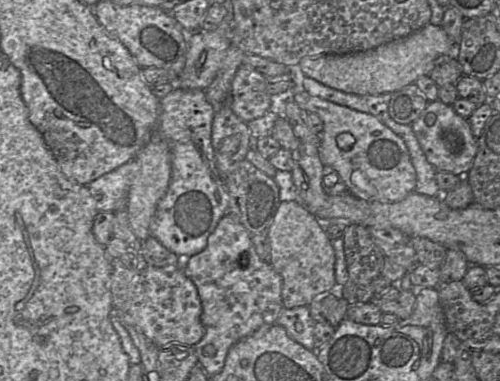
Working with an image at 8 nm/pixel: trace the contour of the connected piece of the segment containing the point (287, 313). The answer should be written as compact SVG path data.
M300 306L292 309L282 307L276 320L276 324L284 327L291 339L306 349L314 351L315 323L310 316L308 306Z

